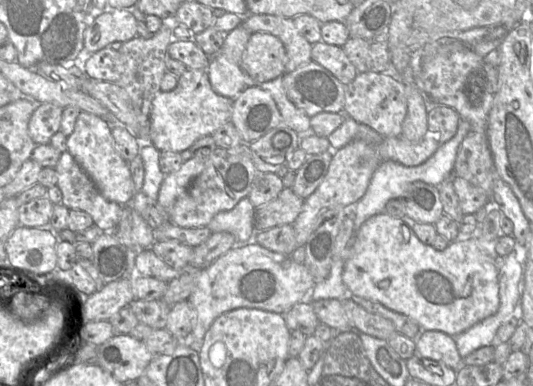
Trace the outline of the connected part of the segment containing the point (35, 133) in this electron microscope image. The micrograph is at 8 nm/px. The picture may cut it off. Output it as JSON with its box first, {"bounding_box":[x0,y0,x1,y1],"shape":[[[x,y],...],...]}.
{"bounding_box":[29,103,63,145],"shape":[[[53,103],[38,104],[29,121],[29,135],[36,145],[49,144],[52,136],[60,130],[63,107]]]}

